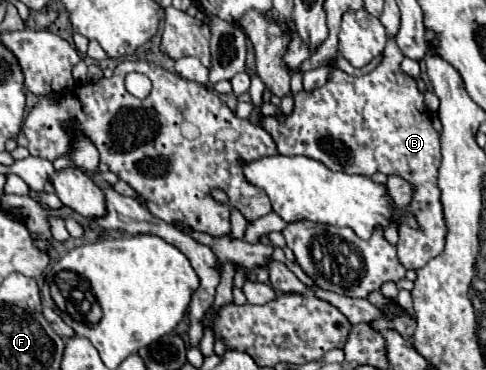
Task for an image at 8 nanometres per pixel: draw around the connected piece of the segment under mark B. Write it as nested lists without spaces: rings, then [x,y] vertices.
[[[388,41],[382,51],[382,61],[378,67],[362,77],[350,77],[342,69],[334,67],[330,71],[328,81],[314,89],[312,93],[300,91],[294,95],[294,113],[284,117],[282,121],[278,117],[264,117],[262,127],[274,137],[274,143],[278,147],[278,153],[282,155],[304,155],[316,161],[322,161],[328,169],[342,171],[342,173],[358,173],[358,175],[374,175],[376,171],[384,175],[400,175],[406,177],[406,181],[414,183],[416,193],[414,201],[408,205],[410,213],[418,217],[420,231],[410,229],[406,225],[400,227],[400,241],[396,245],[398,249],[398,261],[406,269],[420,269],[430,259],[434,259],[444,245],[446,237],[446,225],[442,221],[442,203],[438,197],[438,165],[440,165],[440,135],[432,127],[428,117],[428,107],[424,103],[424,95],[420,93],[416,81],[408,77],[400,69],[400,61],[404,59],[402,51],[398,49],[396,41]]]

